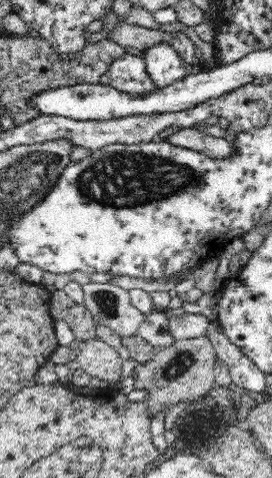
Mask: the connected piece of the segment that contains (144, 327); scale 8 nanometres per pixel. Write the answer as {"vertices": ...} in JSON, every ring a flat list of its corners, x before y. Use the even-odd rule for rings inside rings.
{"vertices":[[155,309,152,313,146,314,136,334,148,341,152,347,161,350,170,348,176,341,169,333,169,327,169,315,165,311]]}

